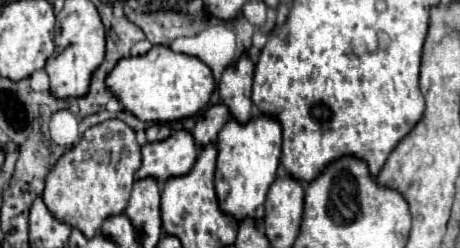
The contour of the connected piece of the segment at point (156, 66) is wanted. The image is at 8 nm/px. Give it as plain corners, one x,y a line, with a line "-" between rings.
154,45
144,55
120,59
106,75
106,87
124,105
124,109
136,115
140,121
168,123
202,111
210,101
216,79
210,67
200,59
174,53
166,45

